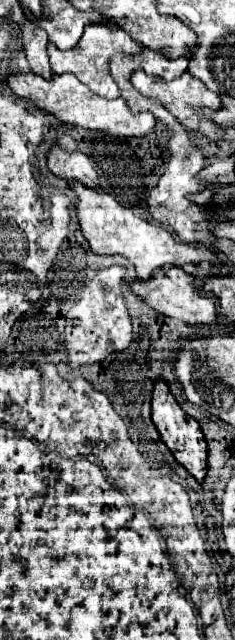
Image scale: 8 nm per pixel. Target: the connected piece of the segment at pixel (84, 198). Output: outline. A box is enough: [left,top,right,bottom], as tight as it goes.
[67,182,217,280]

